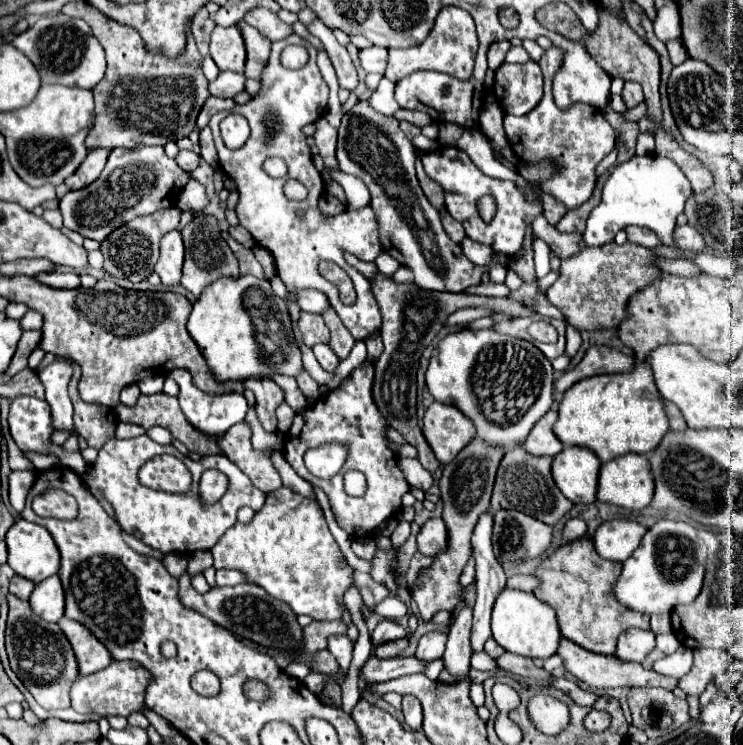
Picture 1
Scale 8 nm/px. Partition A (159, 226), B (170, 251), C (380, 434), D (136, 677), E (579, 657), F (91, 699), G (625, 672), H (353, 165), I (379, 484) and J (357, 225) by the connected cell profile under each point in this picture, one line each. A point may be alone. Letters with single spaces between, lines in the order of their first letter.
A
B
C I
D F
E G
H
J

